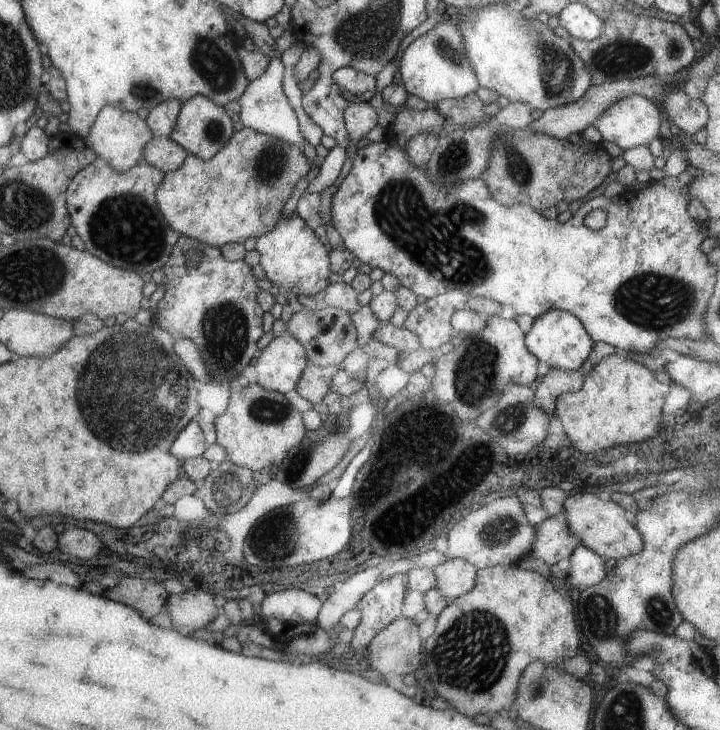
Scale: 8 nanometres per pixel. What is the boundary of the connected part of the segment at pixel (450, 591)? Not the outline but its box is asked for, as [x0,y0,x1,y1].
[431,558,476,602]

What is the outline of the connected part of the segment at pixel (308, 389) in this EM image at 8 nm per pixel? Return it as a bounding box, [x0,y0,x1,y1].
[294,366,339,405]

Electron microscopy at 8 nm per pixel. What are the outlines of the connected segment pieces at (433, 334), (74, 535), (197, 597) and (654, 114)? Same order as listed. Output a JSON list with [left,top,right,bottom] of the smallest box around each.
[[402,290,466,351],[56,528,101,560],[164,589,218,631],[591,94,663,151]]

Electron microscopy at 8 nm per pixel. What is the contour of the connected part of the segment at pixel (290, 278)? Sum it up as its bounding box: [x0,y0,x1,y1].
[255,214,329,296]

